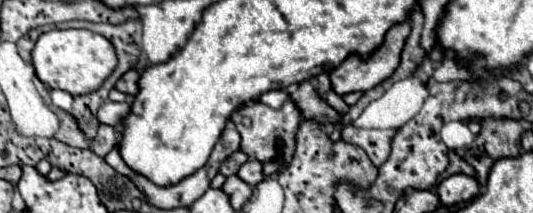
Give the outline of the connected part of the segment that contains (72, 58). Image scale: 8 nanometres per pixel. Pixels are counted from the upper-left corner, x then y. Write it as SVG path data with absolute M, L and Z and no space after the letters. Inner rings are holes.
M55 29L43 33L37 39L31 55L37 77L51 89L69 91L73 97L97 91L117 65L117 55L111 41L87 29L67 29L67 31Z

